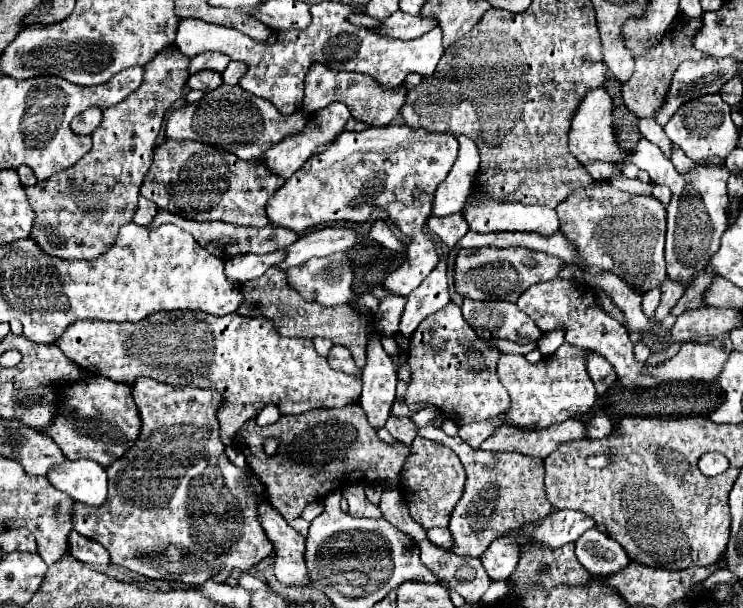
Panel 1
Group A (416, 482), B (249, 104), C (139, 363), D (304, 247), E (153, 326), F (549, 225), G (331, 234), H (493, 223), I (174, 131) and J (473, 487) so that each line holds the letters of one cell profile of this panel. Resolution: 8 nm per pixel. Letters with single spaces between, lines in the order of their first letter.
A
B I
C E
D G
F H
J

